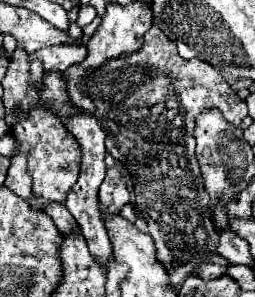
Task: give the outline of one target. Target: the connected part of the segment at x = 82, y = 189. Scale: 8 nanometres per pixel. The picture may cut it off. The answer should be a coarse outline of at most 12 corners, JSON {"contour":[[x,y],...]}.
{"contour":[[76,114],[64,126],[82,148],[80,176],[64,206],[88,248],[108,262],[112,244],[100,216],[104,130]]}

